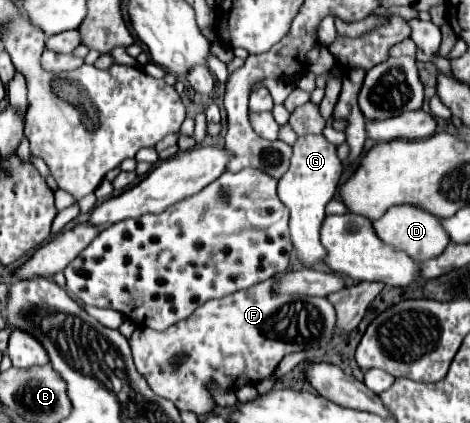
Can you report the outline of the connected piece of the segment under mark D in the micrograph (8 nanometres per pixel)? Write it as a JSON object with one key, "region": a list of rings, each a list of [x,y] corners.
{"region":[[[394,205],[390,207],[378,221],[374,221],[374,231],[384,243],[394,247],[402,247],[408,255],[414,255],[418,261],[426,261],[438,257],[450,243],[450,235],[442,227],[442,219],[418,205]]]}

